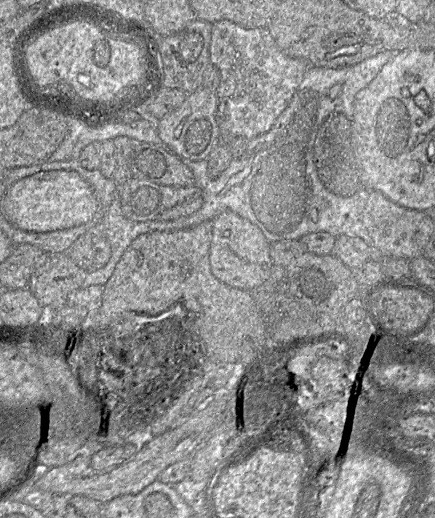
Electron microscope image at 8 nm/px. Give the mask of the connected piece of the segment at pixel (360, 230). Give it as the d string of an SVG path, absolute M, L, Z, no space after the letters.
M381 52L345 68L309 66L288 107L279 115L271 129L248 140L244 154L240 158L232 157L229 167L217 178L209 176L207 160L182 159L192 171L195 186L202 193L203 205L194 214L169 221L134 222L124 216L119 197L116 197L102 220L86 232L104 237L110 244L111 256L104 267L85 269L91 273L83 282L83 288L106 284L126 248L139 235L191 228L205 221L212 221L226 210L233 211L258 226L270 243L300 240L310 233L327 232L335 237L359 237L374 250L374 242L363 223L363 212L370 191L362 188L349 197L341 197L329 191L318 176L313 150L323 122L335 112L352 120L357 93L374 80L395 53Z

